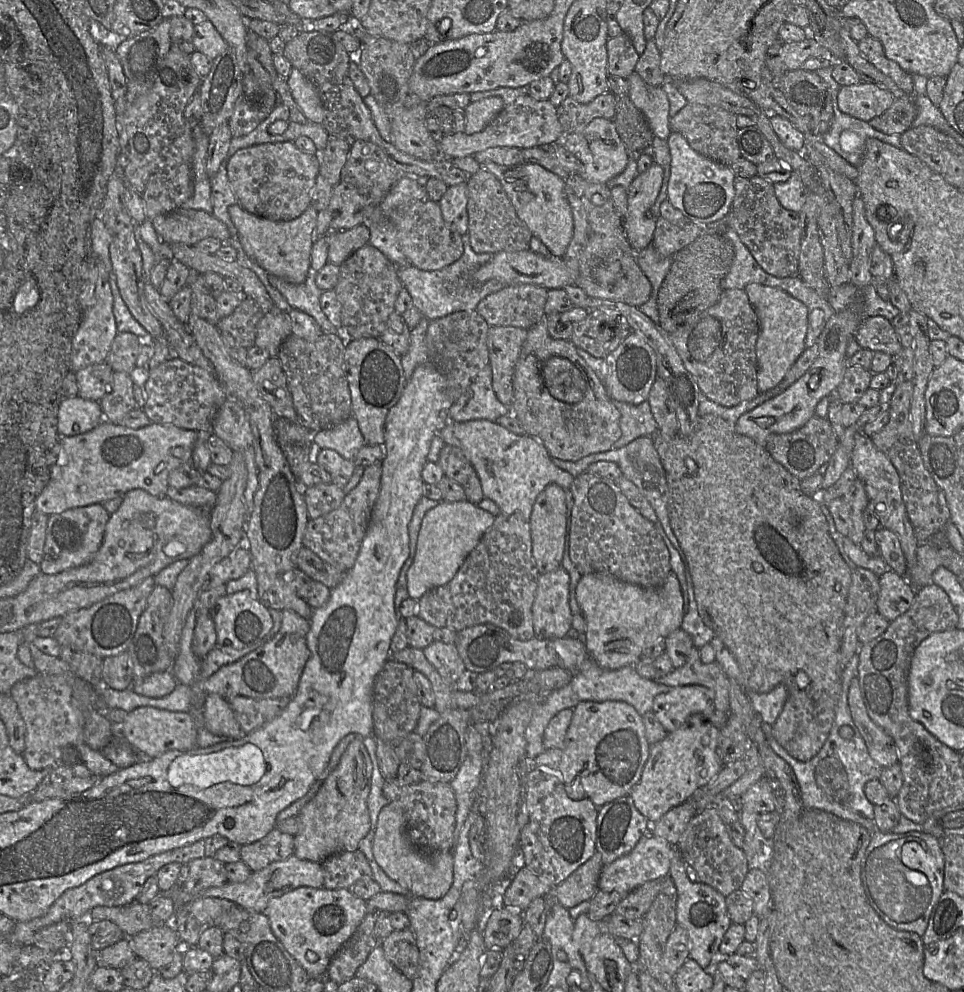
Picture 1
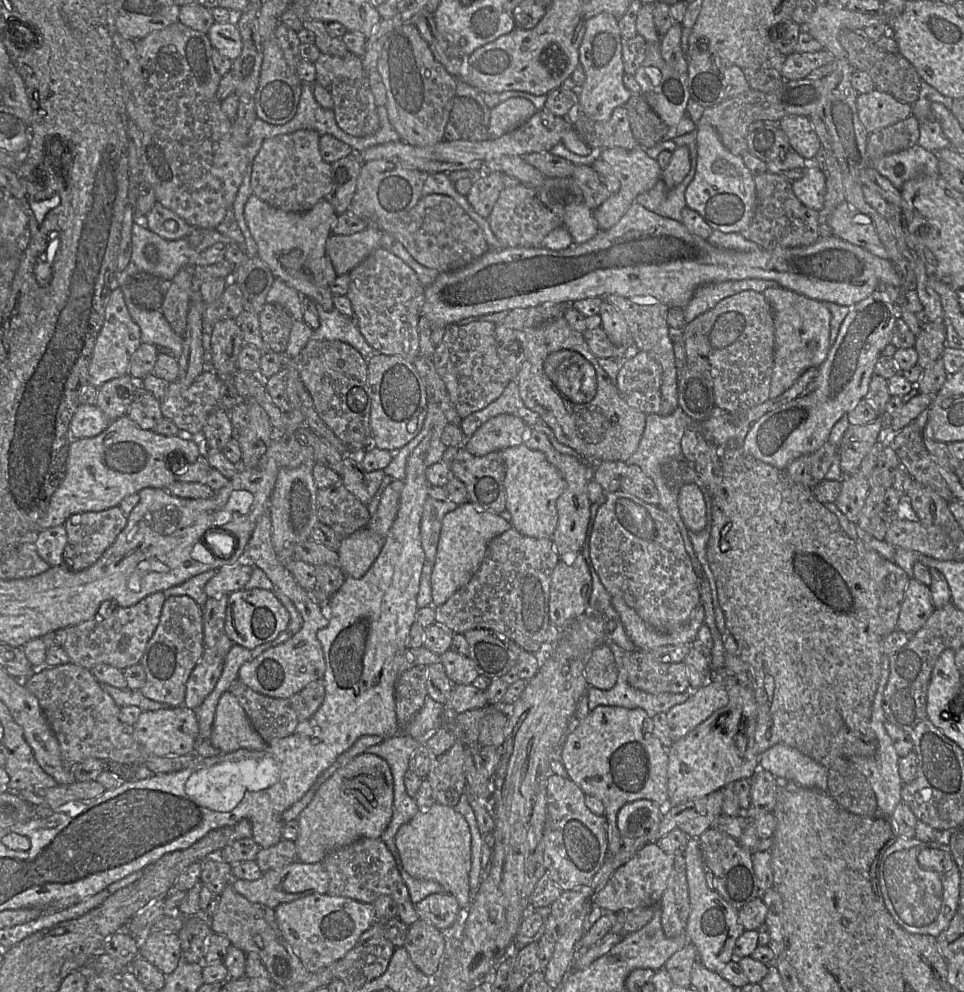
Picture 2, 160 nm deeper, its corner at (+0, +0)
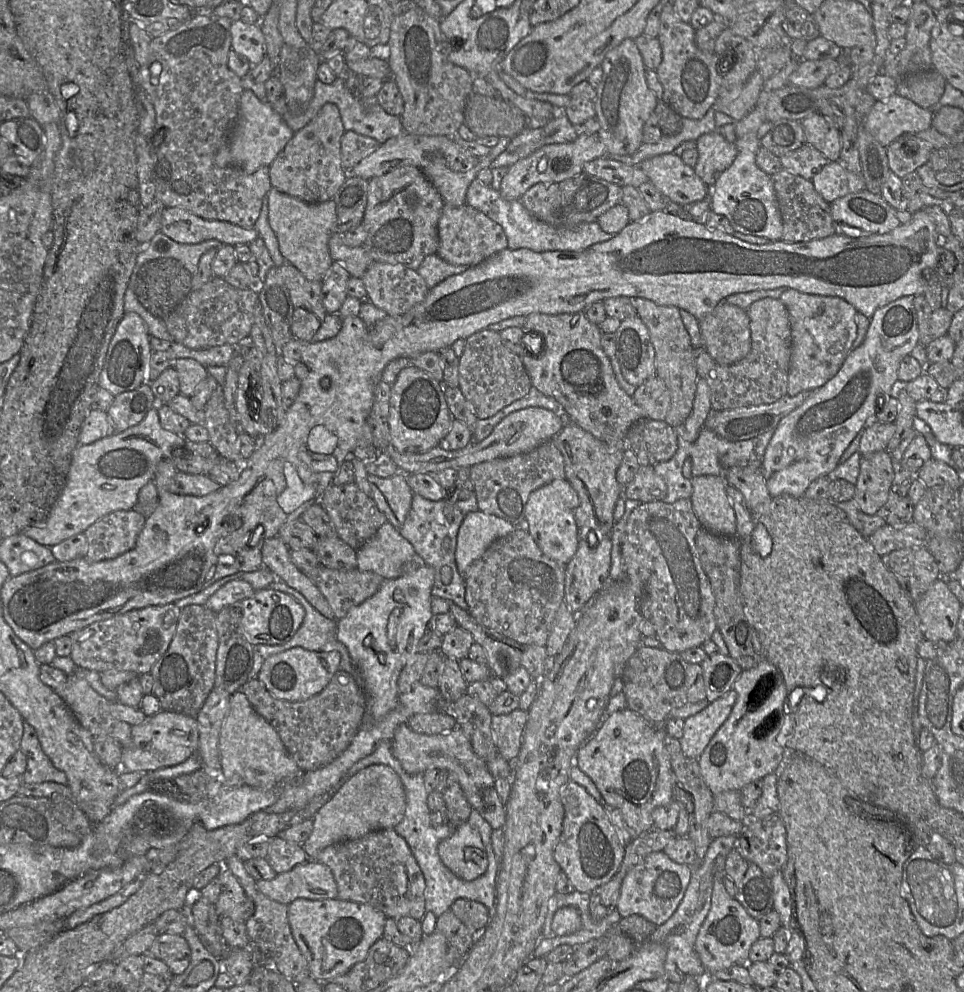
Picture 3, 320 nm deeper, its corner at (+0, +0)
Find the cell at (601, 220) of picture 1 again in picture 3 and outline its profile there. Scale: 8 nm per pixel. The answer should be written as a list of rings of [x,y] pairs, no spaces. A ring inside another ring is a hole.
[[[629,298],[639,317],[649,331],[655,350],[656,374],[662,379],[670,393],[670,407],[664,422],[672,427],[681,427],[693,407],[699,376],[693,359],[693,346],[680,315],[680,309],[663,306],[644,298]]]

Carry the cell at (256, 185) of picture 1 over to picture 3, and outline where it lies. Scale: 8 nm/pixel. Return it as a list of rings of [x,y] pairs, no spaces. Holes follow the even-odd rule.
[[[325,104],[268,167],[272,188],[307,203],[331,200],[347,178],[348,171],[341,164],[341,138],[345,132],[338,107]]]

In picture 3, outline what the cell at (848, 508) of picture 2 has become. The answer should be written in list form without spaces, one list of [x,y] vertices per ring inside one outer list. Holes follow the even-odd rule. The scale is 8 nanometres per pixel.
[[[886,449],[863,455],[852,499],[860,512],[875,515],[886,509],[889,491],[898,468]]]

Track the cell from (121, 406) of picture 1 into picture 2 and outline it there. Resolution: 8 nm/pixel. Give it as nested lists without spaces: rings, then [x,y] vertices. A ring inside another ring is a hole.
[[[143,388],[137,389],[126,416],[144,430],[153,430],[158,421],[163,418],[160,402]]]

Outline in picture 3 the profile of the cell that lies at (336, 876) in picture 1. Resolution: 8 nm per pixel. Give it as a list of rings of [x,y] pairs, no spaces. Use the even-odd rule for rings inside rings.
[[[394,828],[334,843],[311,860],[331,869],[338,887],[337,899],[368,904],[393,919],[410,917],[421,920],[427,912],[425,877],[408,843]]]

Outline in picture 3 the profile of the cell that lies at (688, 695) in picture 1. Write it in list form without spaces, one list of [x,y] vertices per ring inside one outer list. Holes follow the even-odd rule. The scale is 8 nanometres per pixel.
[[[732,690],[684,720],[683,736],[679,739],[683,753],[697,760],[714,734],[729,717],[737,700]]]

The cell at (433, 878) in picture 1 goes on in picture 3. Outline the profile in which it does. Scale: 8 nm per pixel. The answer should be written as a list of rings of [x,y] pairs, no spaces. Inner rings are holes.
[[[469,822],[453,828],[452,834],[439,844],[438,854],[445,866],[465,881],[481,877],[488,868],[481,835]]]

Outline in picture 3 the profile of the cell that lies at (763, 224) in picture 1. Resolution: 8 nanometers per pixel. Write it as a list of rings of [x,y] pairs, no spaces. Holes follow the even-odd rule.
[[[782,169],[771,175],[783,226],[781,241],[803,242],[822,239],[835,234],[830,203],[816,191],[811,180]]]

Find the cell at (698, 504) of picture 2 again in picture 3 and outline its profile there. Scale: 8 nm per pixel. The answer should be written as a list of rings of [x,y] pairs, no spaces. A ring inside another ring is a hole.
[[[701,475],[691,478],[691,482],[693,491],[690,500],[702,527],[722,536],[735,536],[737,531],[736,514],[727,494],[727,485],[729,484],[724,477]]]

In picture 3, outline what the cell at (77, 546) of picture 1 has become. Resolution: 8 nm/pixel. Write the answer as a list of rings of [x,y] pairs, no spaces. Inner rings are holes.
[[[134,509],[118,510],[101,517],[83,532],[88,543],[84,558],[108,560],[131,550],[144,524],[145,517]]]

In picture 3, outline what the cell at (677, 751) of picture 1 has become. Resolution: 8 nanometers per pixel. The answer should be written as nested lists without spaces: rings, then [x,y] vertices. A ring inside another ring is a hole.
[[[762,659],[757,667],[741,673],[734,683],[733,690],[737,693],[737,700],[729,717],[714,734],[700,757],[696,760],[702,778],[714,796],[725,791],[739,791],[753,781],[761,780],[770,773],[777,773],[787,757],[788,750],[778,743],[778,732],[780,717],[784,712],[788,690],[783,675],[778,668],[767,660]]]

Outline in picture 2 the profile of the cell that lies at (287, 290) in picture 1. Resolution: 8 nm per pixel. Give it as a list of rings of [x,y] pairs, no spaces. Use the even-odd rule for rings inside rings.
[[[316,303],[320,325],[312,332],[315,340],[338,340],[354,347],[365,359],[379,353],[373,349],[362,333],[355,320],[342,315],[337,309],[325,310]]]

